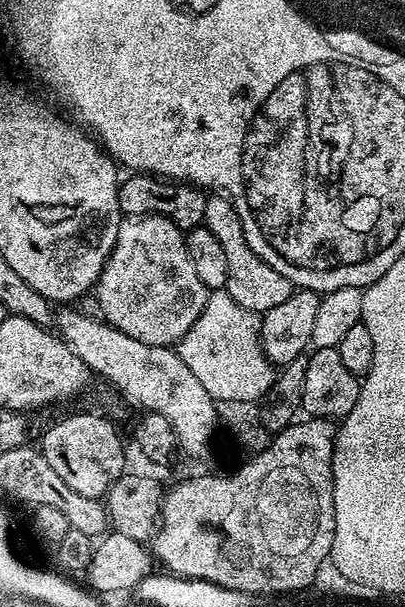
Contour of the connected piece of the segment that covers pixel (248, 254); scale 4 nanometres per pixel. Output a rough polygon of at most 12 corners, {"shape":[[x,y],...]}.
{"shape":[[207,196],[202,224],[228,263],[224,292],[261,315],[296,287],[248,247],[229,197]]}

